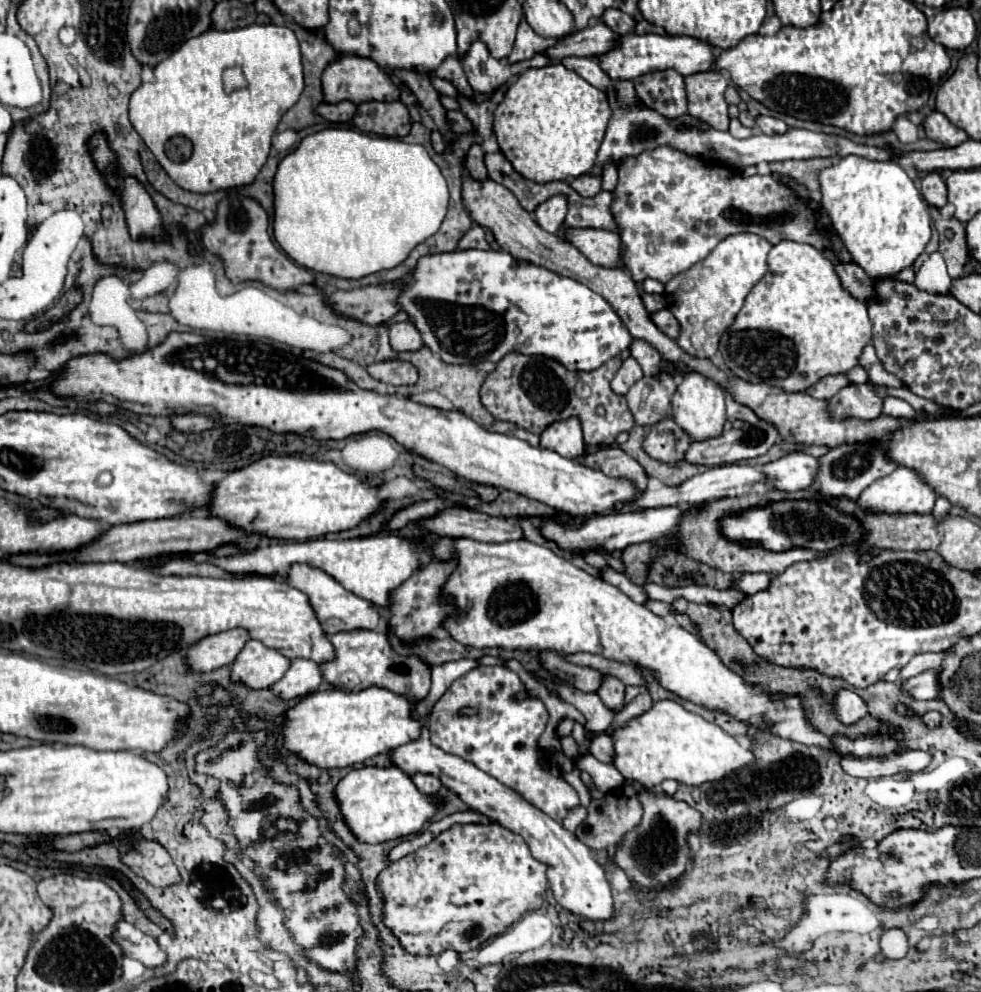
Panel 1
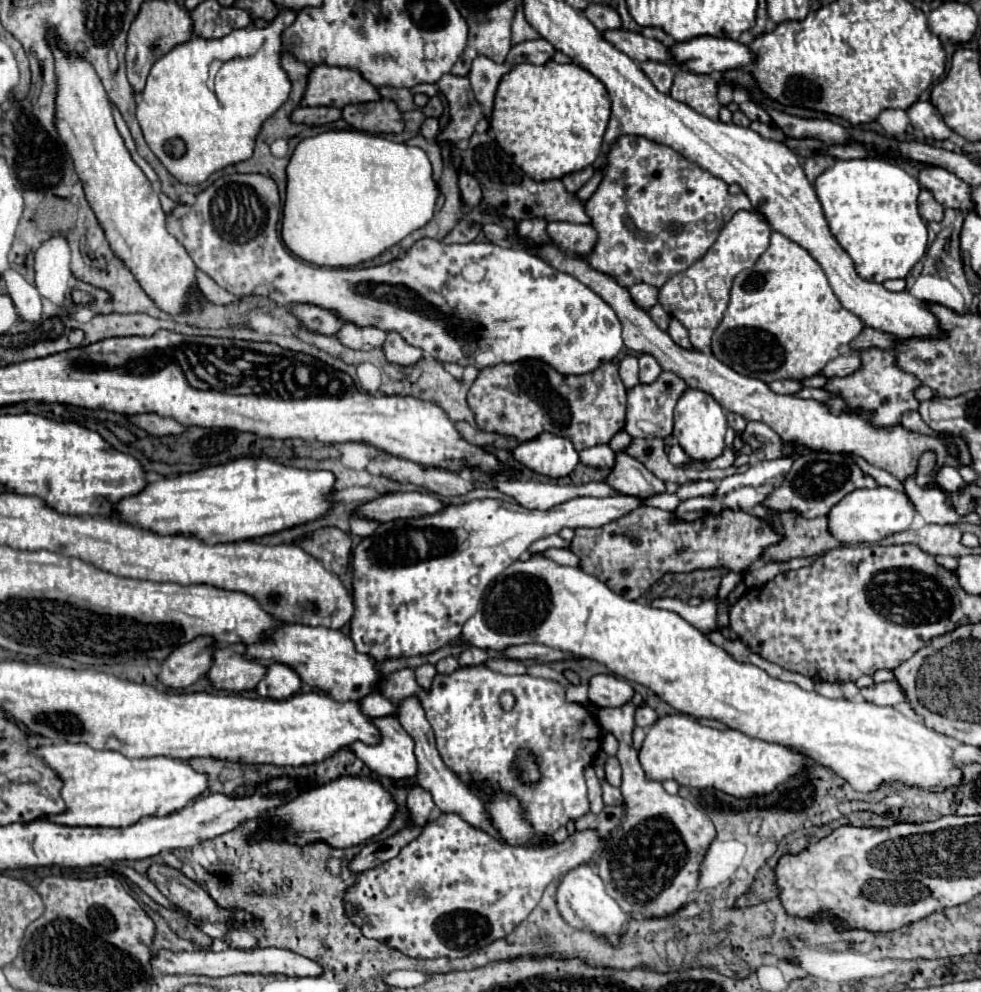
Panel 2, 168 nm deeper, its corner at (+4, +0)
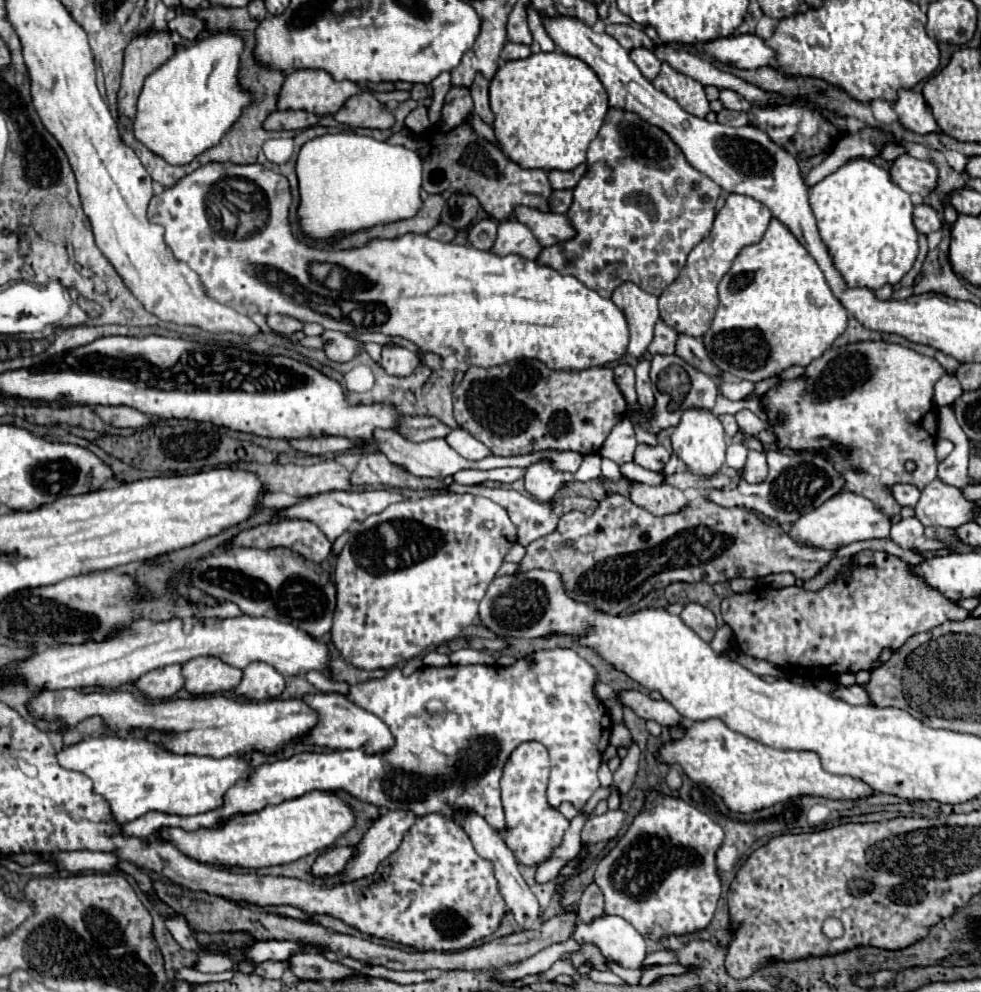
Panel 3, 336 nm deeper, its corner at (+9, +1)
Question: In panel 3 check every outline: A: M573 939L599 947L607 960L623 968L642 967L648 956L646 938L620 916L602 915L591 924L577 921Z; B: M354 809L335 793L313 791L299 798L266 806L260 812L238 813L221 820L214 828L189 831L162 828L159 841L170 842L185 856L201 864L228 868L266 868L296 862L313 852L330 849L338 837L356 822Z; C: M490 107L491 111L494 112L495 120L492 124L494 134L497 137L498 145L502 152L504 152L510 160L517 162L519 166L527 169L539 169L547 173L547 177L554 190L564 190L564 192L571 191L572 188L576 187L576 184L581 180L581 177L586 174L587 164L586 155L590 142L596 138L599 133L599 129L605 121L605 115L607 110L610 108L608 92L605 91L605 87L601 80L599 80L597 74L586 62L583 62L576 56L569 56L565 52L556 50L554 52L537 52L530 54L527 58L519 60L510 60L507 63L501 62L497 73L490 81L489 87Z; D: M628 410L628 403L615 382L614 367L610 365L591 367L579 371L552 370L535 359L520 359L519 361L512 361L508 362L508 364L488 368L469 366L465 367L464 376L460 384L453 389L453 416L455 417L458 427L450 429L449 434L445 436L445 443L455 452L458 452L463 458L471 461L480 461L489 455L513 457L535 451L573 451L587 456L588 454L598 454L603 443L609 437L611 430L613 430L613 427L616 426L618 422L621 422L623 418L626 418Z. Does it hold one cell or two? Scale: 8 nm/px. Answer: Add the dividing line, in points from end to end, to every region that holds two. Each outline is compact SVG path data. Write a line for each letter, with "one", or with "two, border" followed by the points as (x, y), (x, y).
A: one
B: one
C: two, border (585, 163), (579, 163), (568, 170), (556, 169), (546, 172)
D: two, border (458, 427), (463, 427), (474, 435), (492, 454)

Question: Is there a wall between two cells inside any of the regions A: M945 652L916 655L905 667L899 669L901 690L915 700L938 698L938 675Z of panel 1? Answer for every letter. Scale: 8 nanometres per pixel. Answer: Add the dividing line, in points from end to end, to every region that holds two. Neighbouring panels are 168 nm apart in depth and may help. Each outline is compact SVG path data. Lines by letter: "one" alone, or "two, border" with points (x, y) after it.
A: two, border (938, 670), (924, 670), (900, 682)

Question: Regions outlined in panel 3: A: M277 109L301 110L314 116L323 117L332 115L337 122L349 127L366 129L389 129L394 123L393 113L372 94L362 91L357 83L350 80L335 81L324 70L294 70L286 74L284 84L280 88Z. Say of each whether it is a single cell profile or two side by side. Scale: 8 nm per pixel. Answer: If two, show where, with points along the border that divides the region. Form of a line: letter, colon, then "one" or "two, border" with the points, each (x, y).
A: two, border (361, 92), (351, 95), (332, 115)

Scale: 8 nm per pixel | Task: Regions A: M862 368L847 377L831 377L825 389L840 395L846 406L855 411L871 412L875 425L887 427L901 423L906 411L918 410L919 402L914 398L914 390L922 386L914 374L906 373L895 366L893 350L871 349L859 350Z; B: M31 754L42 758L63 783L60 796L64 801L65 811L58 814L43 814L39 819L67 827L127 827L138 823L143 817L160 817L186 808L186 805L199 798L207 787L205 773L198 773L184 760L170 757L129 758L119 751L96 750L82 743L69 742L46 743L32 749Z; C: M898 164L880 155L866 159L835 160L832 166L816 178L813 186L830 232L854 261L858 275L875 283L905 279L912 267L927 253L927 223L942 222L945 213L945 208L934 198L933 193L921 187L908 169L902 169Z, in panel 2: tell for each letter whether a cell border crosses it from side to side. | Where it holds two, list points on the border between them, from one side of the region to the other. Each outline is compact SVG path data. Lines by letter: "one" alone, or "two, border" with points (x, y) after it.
A: one
B: one
C: two, border (921, 187), (916, 199), (917, 208), (919, 214), (927, 222)

